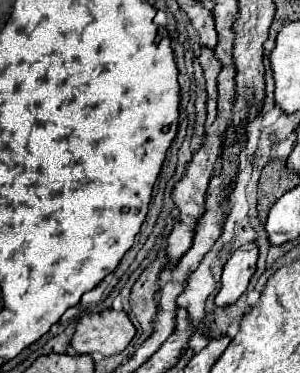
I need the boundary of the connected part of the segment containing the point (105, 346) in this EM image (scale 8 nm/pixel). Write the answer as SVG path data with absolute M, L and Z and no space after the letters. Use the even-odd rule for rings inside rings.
M108 308L96 314L84 314L78 320L72 346L78 354L100 352L112 356L122 352L134 338L136 328L124 310Z

